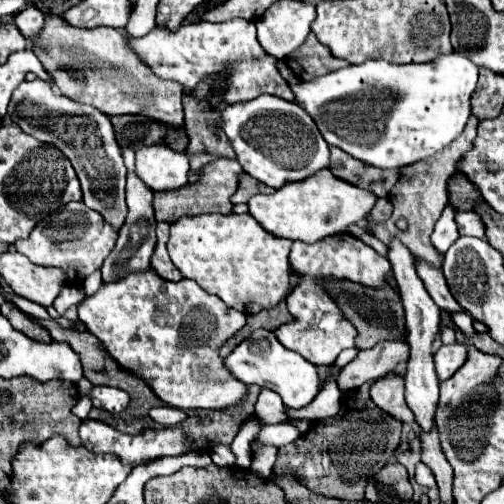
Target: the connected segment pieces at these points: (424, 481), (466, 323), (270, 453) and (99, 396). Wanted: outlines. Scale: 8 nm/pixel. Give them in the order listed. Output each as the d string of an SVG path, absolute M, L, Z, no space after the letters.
M417 463L415 465L415 481L423 487L435 487L435 479L433 479L433 473L431 469L425 465L425 463Z
M466 311L450 314L453 322L460 328L465 337L471 338L478 335L477 331L473 327L473 319Z
M261 447L255 455L253 461L253 475L261 477L261 479L269 479L271 477L271 469L277 457L277 449L275 447Z
M93 387L89 397L95 407L105 409L109 413L121 413L129 405L129 395L123 389L115 387Z

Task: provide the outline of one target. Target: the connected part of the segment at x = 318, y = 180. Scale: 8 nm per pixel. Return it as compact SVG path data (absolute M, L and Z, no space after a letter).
M323 169L317 175L301 183L289 183L271 195L253 195L247 207L249 215L255 217L255 221L271 235L279 239L315 243L327 235L347 231L351 223L363 221L375 201L377 197L371 195L371 191L353 187L351 183L337 179L329 169Z

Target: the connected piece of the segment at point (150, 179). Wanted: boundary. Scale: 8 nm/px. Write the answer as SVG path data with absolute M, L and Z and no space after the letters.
M167 145L143 147L135 153L137 175L153 191L173 191L187 183L189 161L185 153L171 151Z

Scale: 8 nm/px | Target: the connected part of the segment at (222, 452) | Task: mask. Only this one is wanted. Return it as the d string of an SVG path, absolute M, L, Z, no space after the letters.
M215 446L210 453L212 461L219 467L233 467L236 463L235 455L230 447Z

